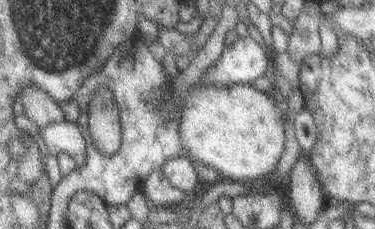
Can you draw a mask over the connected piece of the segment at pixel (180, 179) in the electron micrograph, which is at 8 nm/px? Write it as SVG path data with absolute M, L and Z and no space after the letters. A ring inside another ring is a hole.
M187 156L169 159L159 170L170 186L189 197L201 189L196 172Z

